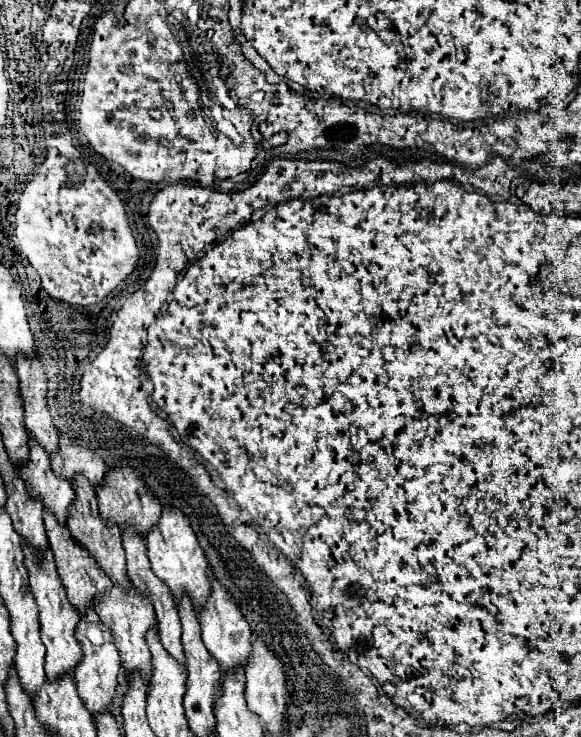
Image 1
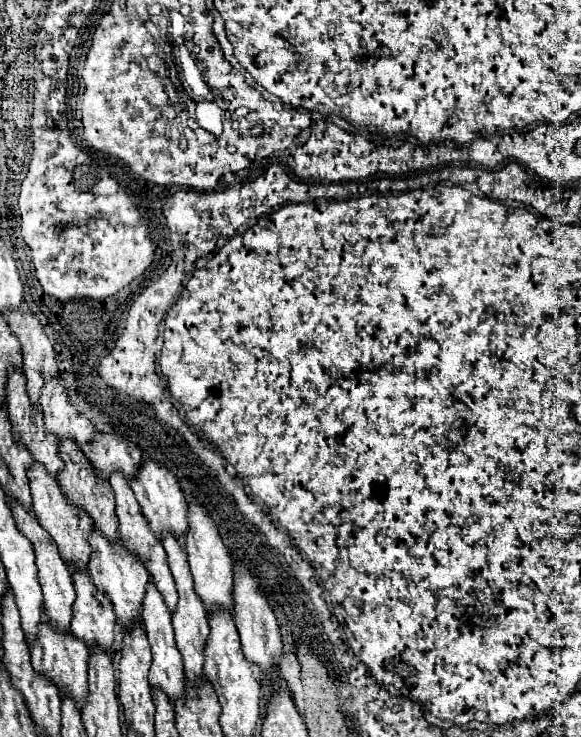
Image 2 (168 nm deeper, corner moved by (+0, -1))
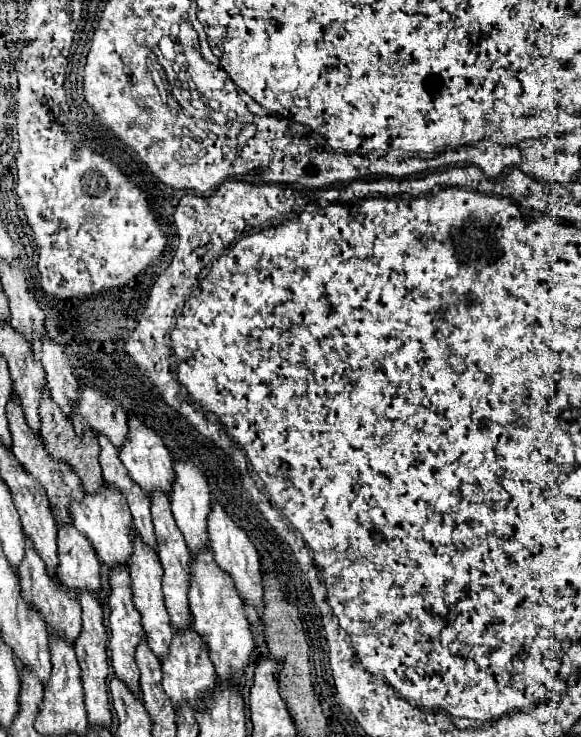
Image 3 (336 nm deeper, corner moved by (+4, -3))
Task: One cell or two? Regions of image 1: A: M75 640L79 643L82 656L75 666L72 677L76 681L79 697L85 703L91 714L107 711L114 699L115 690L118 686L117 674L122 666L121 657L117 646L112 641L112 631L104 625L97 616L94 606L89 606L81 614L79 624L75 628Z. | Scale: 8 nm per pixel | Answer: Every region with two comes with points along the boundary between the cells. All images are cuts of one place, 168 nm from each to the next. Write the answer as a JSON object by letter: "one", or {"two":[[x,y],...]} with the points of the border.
{"A":"one"}

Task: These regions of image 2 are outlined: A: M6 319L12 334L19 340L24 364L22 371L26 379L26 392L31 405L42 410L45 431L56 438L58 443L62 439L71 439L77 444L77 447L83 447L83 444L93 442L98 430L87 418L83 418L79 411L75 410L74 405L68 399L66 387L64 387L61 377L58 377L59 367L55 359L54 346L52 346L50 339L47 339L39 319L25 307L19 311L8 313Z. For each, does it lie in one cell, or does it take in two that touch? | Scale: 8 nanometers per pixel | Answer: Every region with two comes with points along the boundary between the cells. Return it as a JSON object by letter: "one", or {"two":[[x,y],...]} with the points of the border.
{"A":{"two":[[57,377],[53,378],[41,389],[38,400],[39,407]]}}

